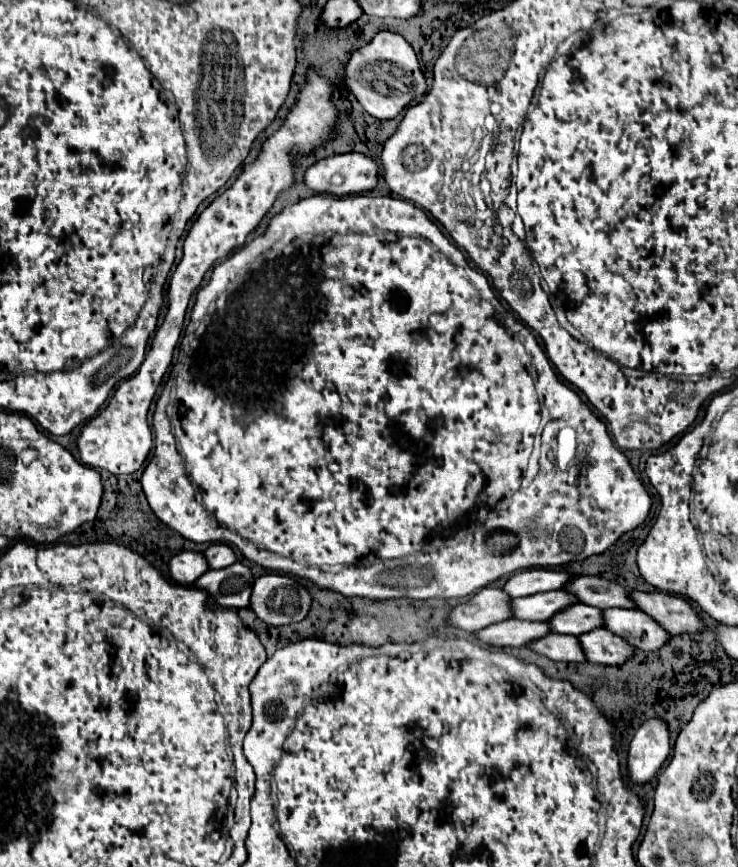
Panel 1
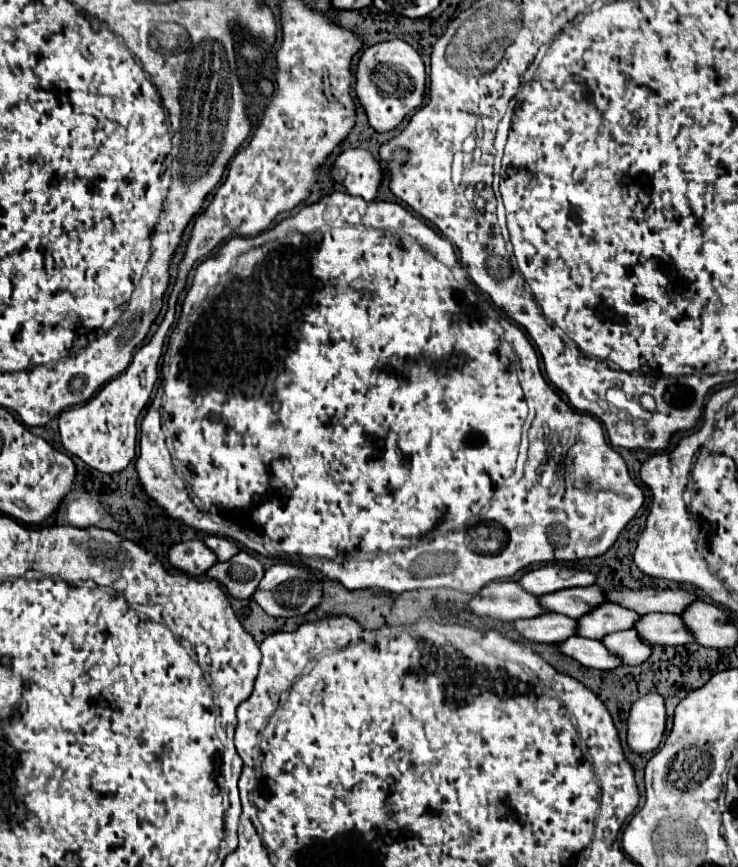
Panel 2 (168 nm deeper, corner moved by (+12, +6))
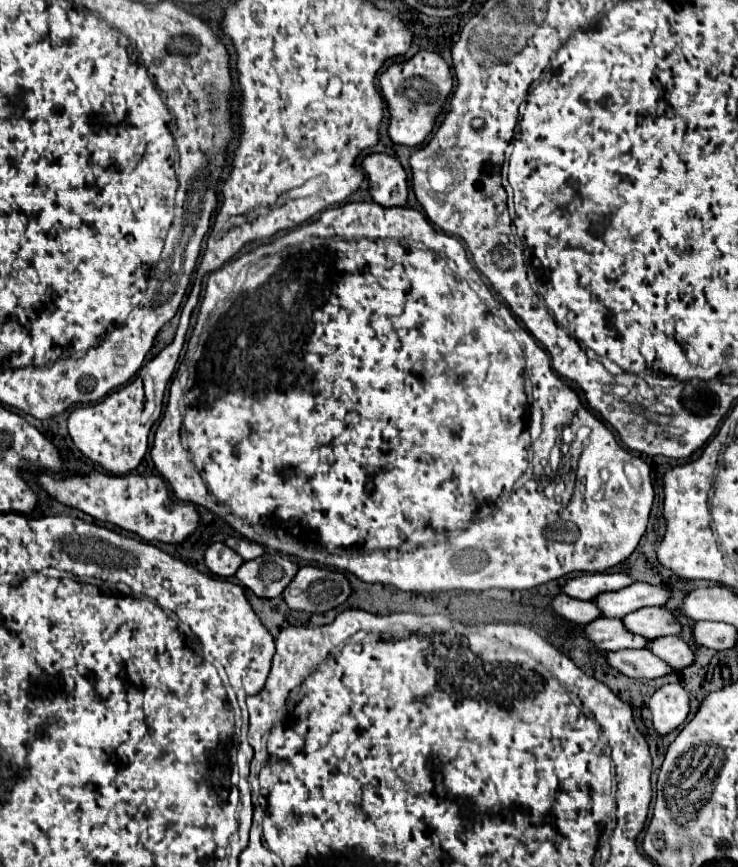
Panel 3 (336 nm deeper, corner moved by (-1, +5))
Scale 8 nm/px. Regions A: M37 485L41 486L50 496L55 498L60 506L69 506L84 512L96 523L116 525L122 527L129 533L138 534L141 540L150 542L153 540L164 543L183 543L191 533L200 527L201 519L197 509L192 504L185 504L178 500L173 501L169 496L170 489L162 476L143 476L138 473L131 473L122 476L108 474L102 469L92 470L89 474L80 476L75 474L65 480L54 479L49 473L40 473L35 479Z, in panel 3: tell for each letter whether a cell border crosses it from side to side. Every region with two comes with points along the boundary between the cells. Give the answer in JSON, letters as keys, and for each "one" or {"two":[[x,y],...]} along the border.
{"A":"one"}

